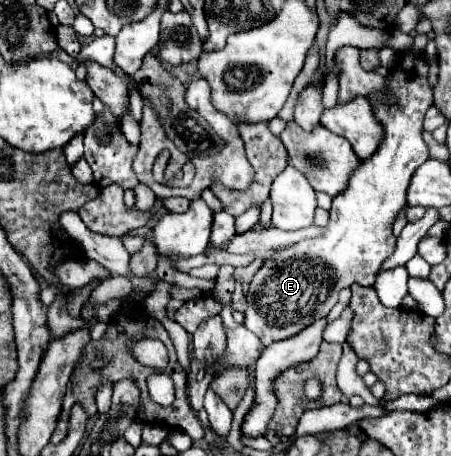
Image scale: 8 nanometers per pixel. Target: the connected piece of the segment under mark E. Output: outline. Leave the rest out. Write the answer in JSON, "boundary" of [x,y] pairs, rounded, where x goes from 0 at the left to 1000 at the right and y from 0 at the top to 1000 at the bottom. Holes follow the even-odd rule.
{"boundary":[[[891,121],[874,164],[865,160],[860,169],[860,195],[882,217],[882,230],[856,235],[838,226],[838,217],[820,221],[829,252],[851,274],[856,300],[838,331],[780,379],[772,410],[736,441],[732,485],[718,511],[603,555],[603,568],[590,568],[594,577],[563,603],[545,647],[550,678],[541,713],[585,761],[656,735],[696,691],[723,695],[749,664],[754,634],[780,621],[825,629],[847,572],[874,555],[878,520],[869,511],[869,489],[900,450],[900,414],[914,379],[949,349],[949,322],[931,296],[940,252],[958,230],[958,195],[945,164],[949,138],[940,125]],[[803,502],[820,511],[798,511]]]}

